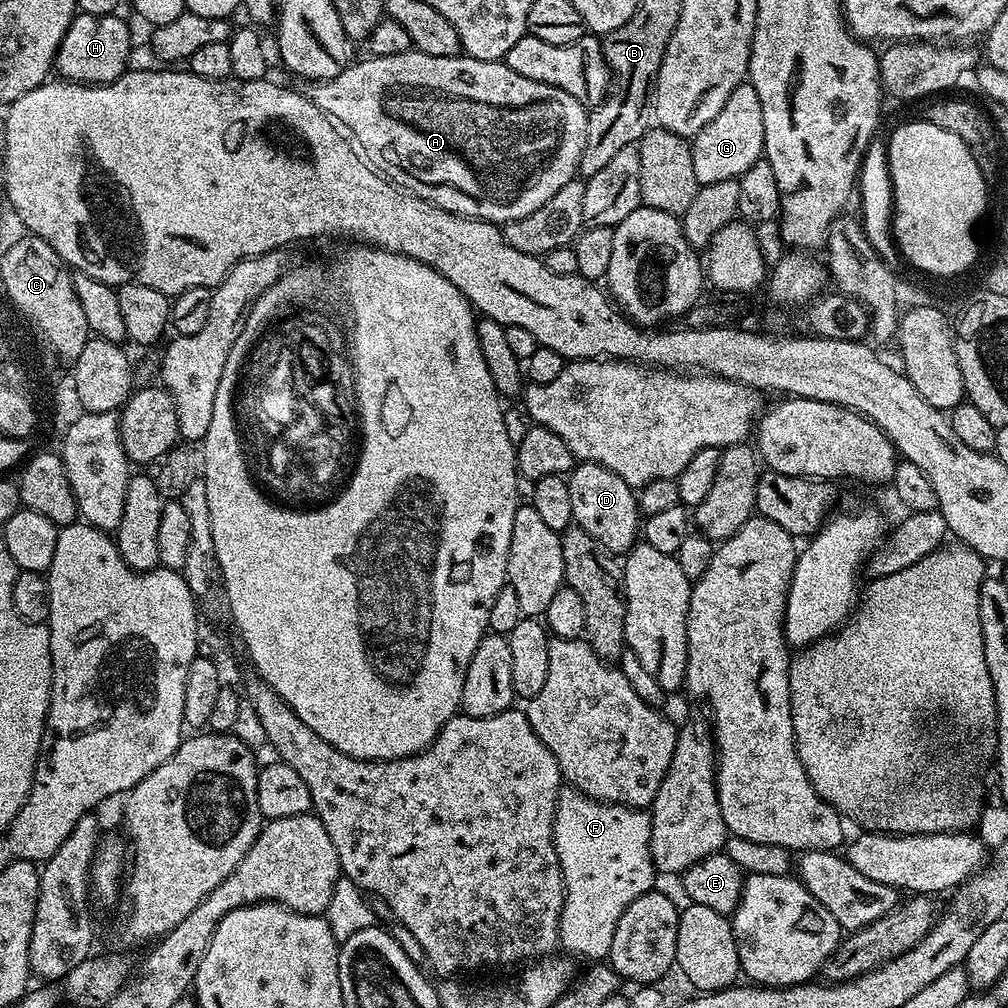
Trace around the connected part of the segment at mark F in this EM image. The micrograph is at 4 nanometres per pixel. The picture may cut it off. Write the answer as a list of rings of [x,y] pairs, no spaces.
[[[571,786],[561,791],[559,798],[556,799],[554,846],[564,879],[559,947],[565,953],[573,957],[585,956],[585,961],[588,962],[600,962],[607,957],[610,942],[614,942],[614,926],[618,926],[618,918],[626,914],[626,906],[630,906],[634,898],[653,891],[657,871],[652,865],[650,854],[651,833],[652,817],[647,811],[592,800]]]

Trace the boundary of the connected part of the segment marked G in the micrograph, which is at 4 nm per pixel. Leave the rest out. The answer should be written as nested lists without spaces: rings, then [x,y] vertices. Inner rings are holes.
[[[751,82],[739,84],[726,98],[726,106],[702,126],[697,136],[691,137],[694,158],[694,178],[697,185],[739,180],[764,154],[764,127],[762,126],[762,102],[758,102],[758,90]]]

